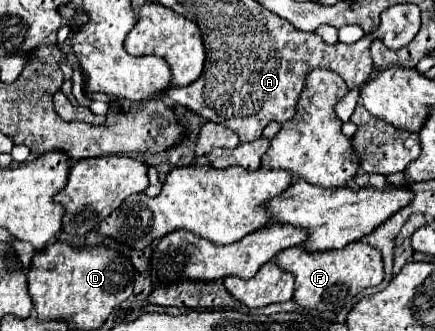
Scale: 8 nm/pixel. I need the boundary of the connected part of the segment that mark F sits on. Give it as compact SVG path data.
M351 242L343 250L327 250L327 252L307 252L301 246L295 246L279 252L277 264L295 276L293 300L303 308L311 308L319 312L339 310L361 290L381 284L385 276L381 252L365 242Z

